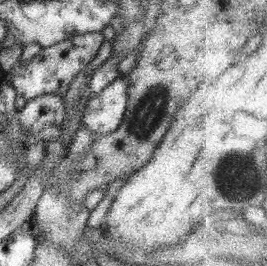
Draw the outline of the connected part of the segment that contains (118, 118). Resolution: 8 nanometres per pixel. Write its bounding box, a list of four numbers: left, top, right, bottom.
[81,77,128,137]

